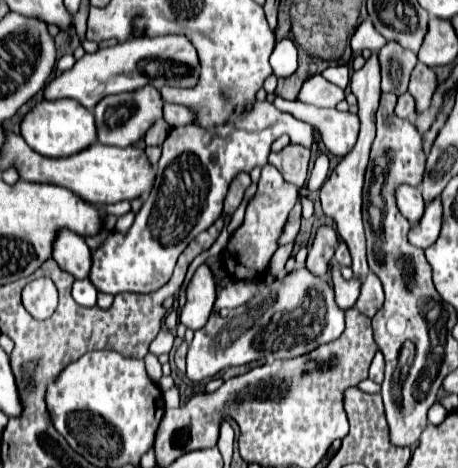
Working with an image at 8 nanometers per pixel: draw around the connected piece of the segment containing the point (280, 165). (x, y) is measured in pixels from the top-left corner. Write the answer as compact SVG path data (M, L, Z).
M294 143L286 145L280 151L270 153L270 165L274 165L282 173L282 177L286 181L290 181L290 183L294 183L298 187L302 187L306 183L308 161L310 161L310 149L298 147Z

